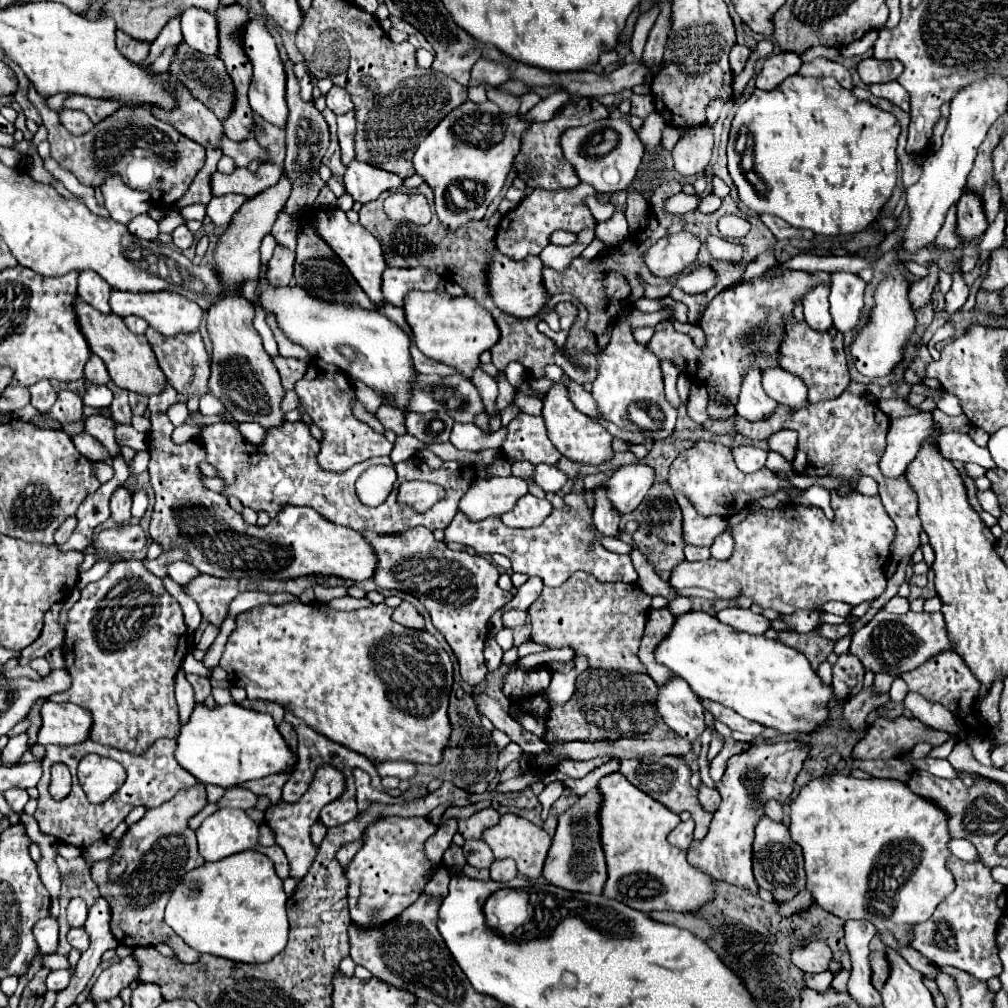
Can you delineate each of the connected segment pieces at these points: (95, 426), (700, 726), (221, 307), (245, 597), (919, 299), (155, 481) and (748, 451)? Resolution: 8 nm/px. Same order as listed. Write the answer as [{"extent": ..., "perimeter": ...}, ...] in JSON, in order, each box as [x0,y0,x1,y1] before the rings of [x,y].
[{"extent":[85,414,120,457],"perimeter":[[[100,414],[86,418],[85,431],[100,441],[103,446],[106,446],[112,457],[120,452],[120,449],[116,446],[114,430],[116,430],[116,424],[110,418],[104,418]]]},{"extent":[658,676,704,742],"perimeter":[[[680,676],[658,686],[658,712],[664,722],[682,738],[694,742],[704,732],[704,708],[700,698]]]},{"extent":[208,174,290,428],"perimeter":[[[282,174],[282,178],[272,188],[266,188],[260,192],[260,196],[246,200],[244,206],[234,214],[230,226],[220,236],[214,250],[214,270],[222,284],[222,294],[208,308],[208,332],[214,344],[208,388],[222,400],[234,420],[258,422],[264,428],[274,428],[284,422],[284,412],[280,410],[284,388],[280,384],[276,366],[262,346],[258,330],[252,326],[254,306],[248,304],[244,296],[240,296],[240,286],[244,286],[244,282],[258,280],[262,238],[270,232],[274,220],[282,212],[284,200],[288,200],[288,192],[290,180]]]},{"extent":[228,590,300,618],"perimeter":[[[254,590],[254,592],[242,592],[238,594],[230,606],[228,606],[228,616],[234,618],[238,616],[240,612],[244,610],[250,610],[250,608],[256,608],[258,604],[284,604],[284,602],[298,602],[300,598],[294,596],[294,594],[288,594],[288,592],[276,592],[276,594],[268,594],[268,592],[260,592],[260,590]]]},{"extent":[908,264,938,308],"perimeter":[[[930,264],[928,266],[928,274],[924,278],[920,278],[920,280],[914,280],[912,288],[908,288],[908,300],[910,300],[910,304],[914,308],[920,308],[926,302],[930,302],[936,284],[938,284],[938,266]]]},{"extent":[148,384,376,580],"perimeter":[[[164,384],[162,392],[150,396],[152,428],[148,432],[148,452],[150,452],[148,472],[156,496],[156,504],[150,520],[150,536],[154,542],[162,546],[162,552],[168,552],[168,548],[176,548],[176,544],[184,544],[184,550],[188,552],[188,562],[196,566],[202,574],[210,574],[218,578],[298,578],[304,574],[332,574],[348,580],[372,578],[376,566],[376,554],[368,546],[368,542],[360,536],[360,532],[332,524],[330,520],[320,516],[314,508],[292,506],[292,504],[286,504],[278,512],[278,516],[270,520],[270,524],[250,526],[244,522],[240,512],[230,508],[226,496],[208,490],[204,486],[202,472],[198,468],[198,464],[206,460],[204,444],[198,442],[198,438],[192,438],[184,444],[172,442],[174,424],[168,420],[166,410],[176,402],[178,402],[178,392],[172,388],[172,384]]]},{"extent":[732,444,766,474],"perimeter":[[[744,444],[734,446],[732,456],[736,460],[736,466],[746,474],[764,468],[764,462],[766,462],[766,450],[758,446],[744,446]]]}]

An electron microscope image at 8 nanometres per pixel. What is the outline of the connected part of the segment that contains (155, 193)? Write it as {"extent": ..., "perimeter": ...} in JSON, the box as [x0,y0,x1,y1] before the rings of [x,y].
{"extent":[28,82,206,208],"perimeter":[[[32,82],[28,84],[28,96],[30,100],[34,100],[34,106],[40,110],[42,122],[48,128],[48,142],[52,146],[52,158],[68,168],[82,184],[86,186],[100,186],[102,180],[110,174],[120,174],[124,178],[124,182],[136,190],[148,190],[152,194],[152,202],[158,204],[158,208],[170,208],[176,200],[182,198],[182,194],[188,190],[188,186],[192,184],[194,176],[198,174],[198,170],[204,166],[206,162],[206,152],[204,148],[200,148],[200,144],[196,144],[194,140],[184,138],[180,132],[176,132],[176,128],[172,128],[170,124],[158,120],[156,116],[152,116],[146,108],[134,108],[134,114],[114,114],[114,118],[106,118],[100,122],[100,128],[96,126],[96,130],[82,134],[82,136],[74,136],[70,134],[62,124],[60,124],[60,116],[56,110],[50,110],[48,98],[40,96],[34,88]]]}

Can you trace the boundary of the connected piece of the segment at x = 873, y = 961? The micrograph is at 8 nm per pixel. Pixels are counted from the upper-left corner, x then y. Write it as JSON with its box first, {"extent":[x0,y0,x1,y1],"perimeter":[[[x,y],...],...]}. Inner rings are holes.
{"extent":[870,952,888,990],"perimeter":[[[870,952],[870,966],[872,966],[872,986],[876,990],[882,990],[882,970],[888,970],[884,952]]]}

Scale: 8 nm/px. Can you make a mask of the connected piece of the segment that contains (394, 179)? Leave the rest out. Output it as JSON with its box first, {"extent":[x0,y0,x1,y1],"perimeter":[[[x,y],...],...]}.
{"extent":[344,160,402,204],"perimeter":[[[352,160],[344,172],[346,192],[352,194],[352,198],[362,204],[372,202],[382,192],[392,190],[392,188],[400,188],[400,186],[402,186],[400,176],[396,176],[392,172],[384,172],[382,168],[376,168],[372,164],[364,164],[360,160]]]}

